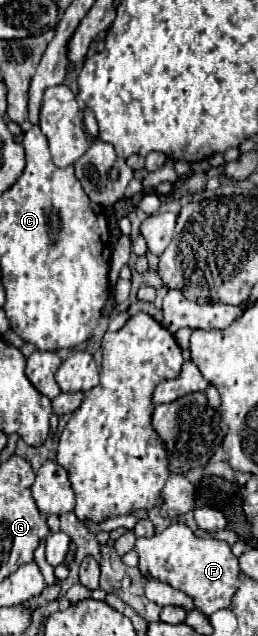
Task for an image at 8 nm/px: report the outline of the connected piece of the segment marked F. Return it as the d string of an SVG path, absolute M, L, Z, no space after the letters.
M172 523L150 539L136 539L134 551L140 555L138 569L144 579L156 579L186 593L204 615L230 607L232 595L240 585L238 559L232 555L230 545L214 537L196 537L184 523Z

